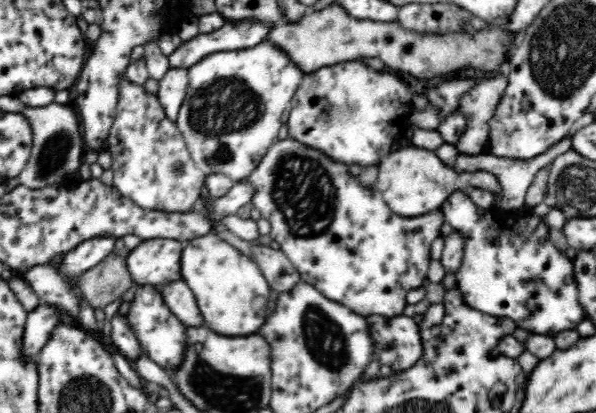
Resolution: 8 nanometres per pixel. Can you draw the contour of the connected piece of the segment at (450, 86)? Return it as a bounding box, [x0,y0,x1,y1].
[426,77,483,118]

